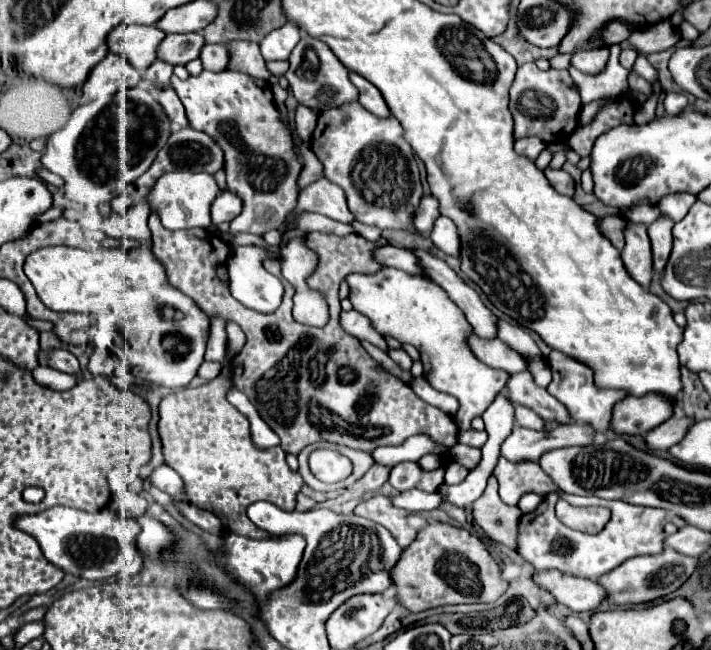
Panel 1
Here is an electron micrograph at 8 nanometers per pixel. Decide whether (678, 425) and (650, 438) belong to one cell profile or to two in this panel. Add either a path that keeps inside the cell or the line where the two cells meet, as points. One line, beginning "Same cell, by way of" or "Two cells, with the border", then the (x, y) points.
Same cell, by way of (664, 429)

